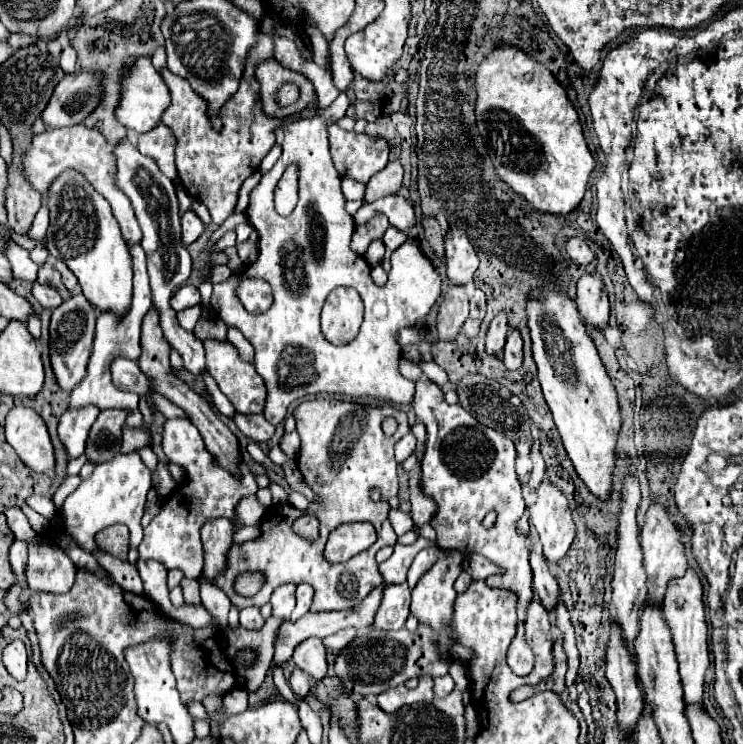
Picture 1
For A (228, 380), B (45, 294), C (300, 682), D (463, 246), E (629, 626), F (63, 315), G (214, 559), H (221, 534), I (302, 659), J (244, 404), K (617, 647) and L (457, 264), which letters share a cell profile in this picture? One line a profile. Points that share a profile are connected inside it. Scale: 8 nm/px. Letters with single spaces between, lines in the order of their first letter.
A J
B
C
D L
E
F
G H
I
K

